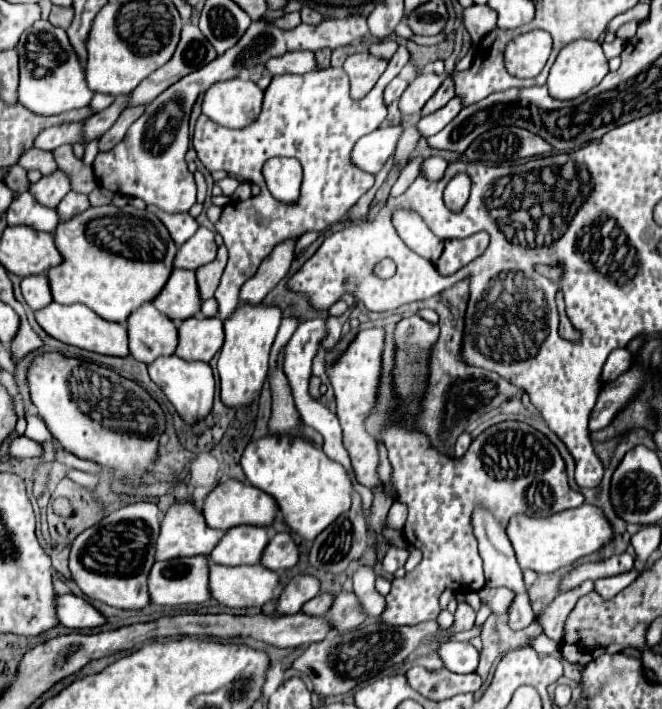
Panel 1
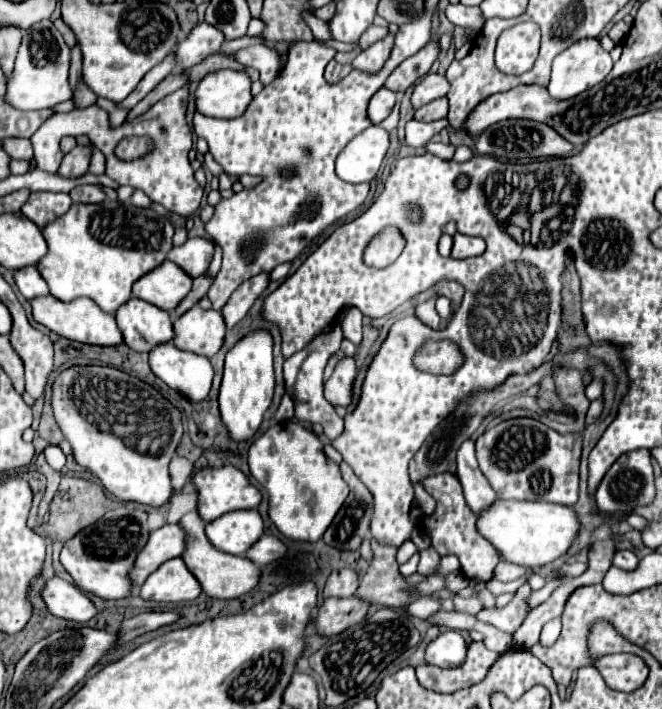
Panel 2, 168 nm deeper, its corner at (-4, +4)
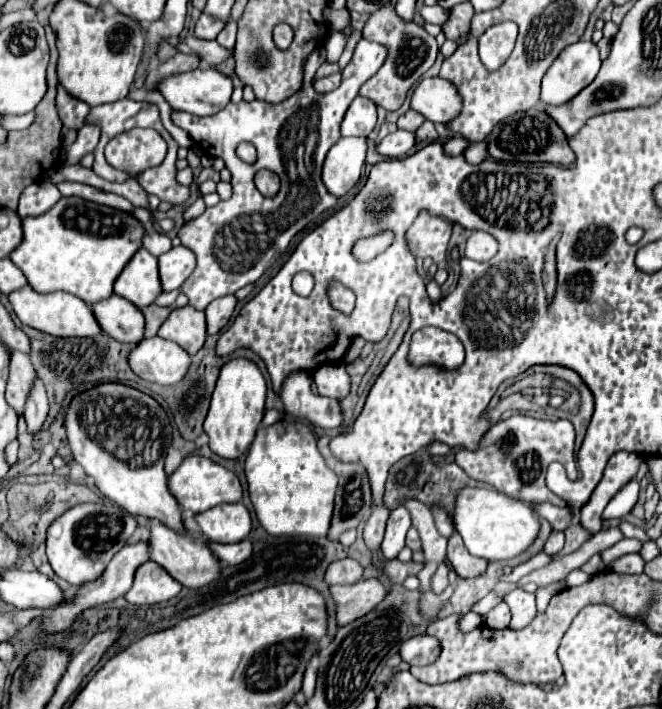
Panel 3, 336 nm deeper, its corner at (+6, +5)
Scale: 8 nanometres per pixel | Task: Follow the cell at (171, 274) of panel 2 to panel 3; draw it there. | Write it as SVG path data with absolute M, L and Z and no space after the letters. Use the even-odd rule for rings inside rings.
M141 247L119 273L113 291L139 309L151 305L161 293L157 257L153 257L145 247Z

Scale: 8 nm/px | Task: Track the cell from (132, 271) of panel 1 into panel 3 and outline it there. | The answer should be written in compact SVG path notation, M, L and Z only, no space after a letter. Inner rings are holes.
M61 197L49 211L37 217L23 219L23 241L19 247L11 251L9 259L23 271L23 275L35 291L67 291L81 297L87 305L91 305L113 293L115 279L123 271L125 263L133 257L133 253L137 253L137 249L141 247L141 239L143 225L133 215L79 197Z

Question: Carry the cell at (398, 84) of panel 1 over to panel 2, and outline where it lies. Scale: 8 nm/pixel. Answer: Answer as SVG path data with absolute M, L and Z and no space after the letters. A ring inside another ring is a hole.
M381 88L369 102L369 118L379 124L381 120L385 120L389 116L389 112L393 110L397 102L397 94L389 88Z

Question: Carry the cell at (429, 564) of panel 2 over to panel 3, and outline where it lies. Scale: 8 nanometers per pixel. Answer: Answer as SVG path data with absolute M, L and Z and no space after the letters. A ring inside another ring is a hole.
M441 563L439 569L437 569L437 573L433 575L433 581L431 581L431 587L433 587L435 593L443 593L443 591L445 591L445 587L449 585L447 575L449 575L449 569L447 569L445 563Z

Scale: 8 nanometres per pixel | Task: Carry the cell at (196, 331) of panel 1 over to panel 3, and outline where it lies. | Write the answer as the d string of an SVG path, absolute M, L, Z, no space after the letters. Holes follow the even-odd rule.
M185 305L181 309L173 309L169 317L163 321L157 333L161 339L177 343L181 349L185 349L189 355L197 353L201 345L205 343L205 315L203 311L193 309L191 305Z

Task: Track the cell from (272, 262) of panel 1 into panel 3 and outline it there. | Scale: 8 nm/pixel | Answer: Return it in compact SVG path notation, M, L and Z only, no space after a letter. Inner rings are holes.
M227 295L221 299L215 299L207 309L205 309L205 319L207 319L207 333L215 335L219 333L231 319L231 313L235 309L235 297Z

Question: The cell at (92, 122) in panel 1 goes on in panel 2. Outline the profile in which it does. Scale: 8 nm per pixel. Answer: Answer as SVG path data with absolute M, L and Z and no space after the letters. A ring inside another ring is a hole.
M175 54L171 58L167 58L167 62L161 62L159 66L155 66L155 70L151 70L151 74L147 74L147 78L143 78L143 82L139 82L139 86L123 100L123 102L117 102L119 108L125 108L125 110L131 110L143 96L147 96L169 72L173 72L175 68Z

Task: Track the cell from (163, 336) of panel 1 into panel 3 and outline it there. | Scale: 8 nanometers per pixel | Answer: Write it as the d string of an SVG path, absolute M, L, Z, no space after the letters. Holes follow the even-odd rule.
M115 293L103 301L91 305L99 327L109 333L109 337L125 343L139 343L145 331L143 313L123 297Z

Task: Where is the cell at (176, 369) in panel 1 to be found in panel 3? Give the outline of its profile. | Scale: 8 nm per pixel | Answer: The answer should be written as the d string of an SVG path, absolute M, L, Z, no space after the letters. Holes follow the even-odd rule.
M151 337L139 341L129 353L129 367L137 377L145 381L175 385L181 381L181 377L185 377L189 359L191 357L173 341Z

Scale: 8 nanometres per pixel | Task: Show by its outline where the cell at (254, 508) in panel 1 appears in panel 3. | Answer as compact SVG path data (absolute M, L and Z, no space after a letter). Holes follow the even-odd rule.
M199 455L185 457L183 463L167 477L167 485L169 485L169 491L173 493L173 497L179 501L179 505L193 513L207 511L209 507L215 507L221 503L237 503L237 501L241 501L241 495L243 495L241 483L235 473L231 473L223 465L217 465L211 459L205 459Z

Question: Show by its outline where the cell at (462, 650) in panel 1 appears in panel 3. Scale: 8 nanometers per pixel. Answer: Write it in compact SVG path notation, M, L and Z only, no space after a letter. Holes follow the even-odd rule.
M415 635L411 639L407 639L401 649L399 655L405 663L409 665L429 665L437 659L439 653L439 641L431 635Z

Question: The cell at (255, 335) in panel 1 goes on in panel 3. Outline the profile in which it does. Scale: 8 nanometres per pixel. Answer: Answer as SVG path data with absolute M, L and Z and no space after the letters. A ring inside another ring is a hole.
M231 359L223 365L207 419L203 423L203 429L209 435L209 447L215 455L223 459L239 459L249 451L265 413L265 391L265 379L257 365L249 359Z

